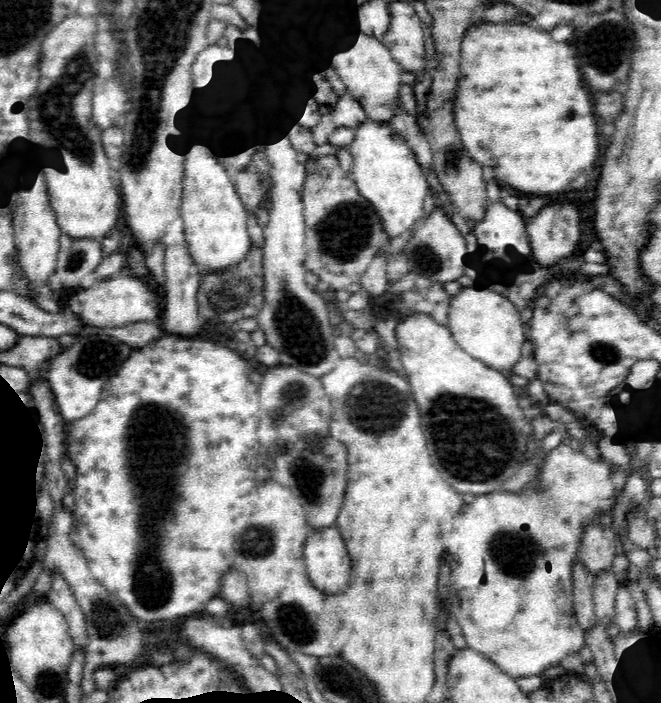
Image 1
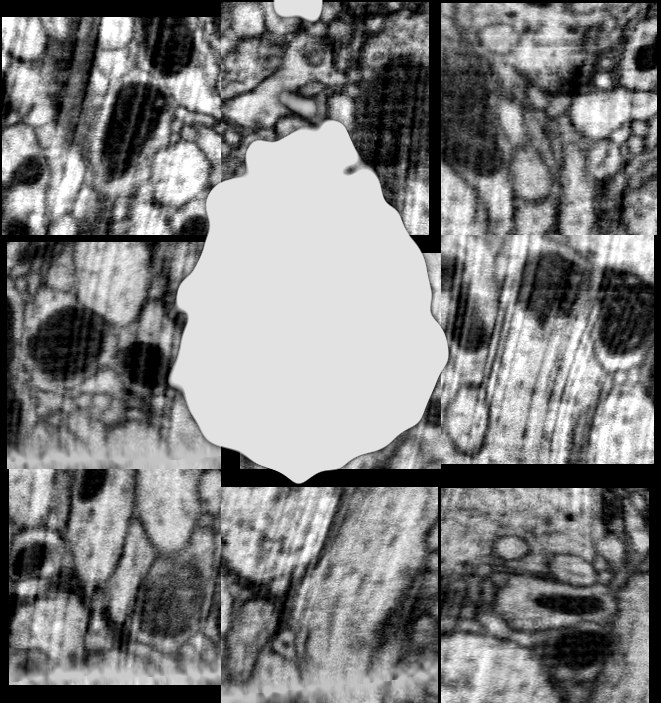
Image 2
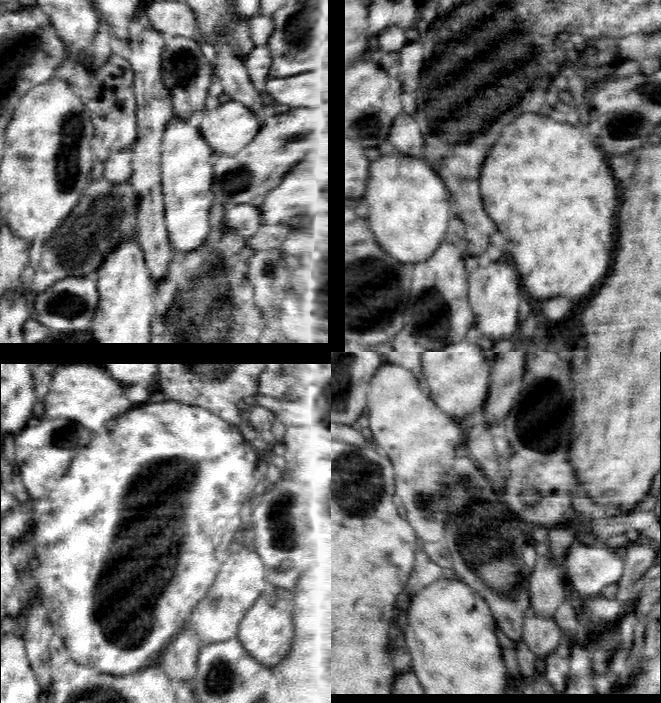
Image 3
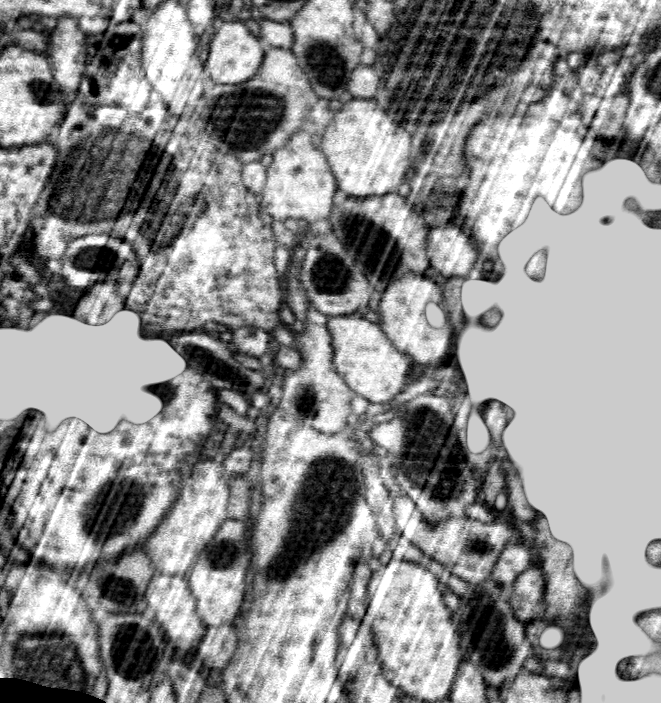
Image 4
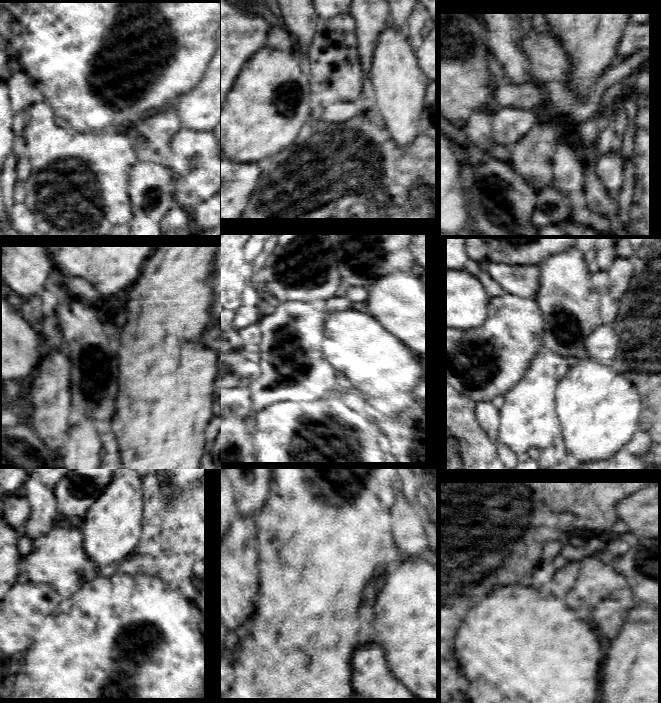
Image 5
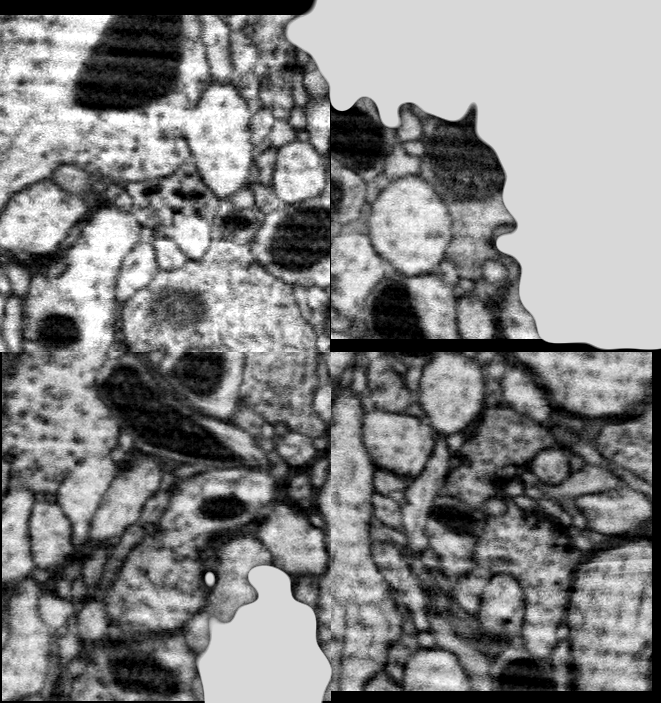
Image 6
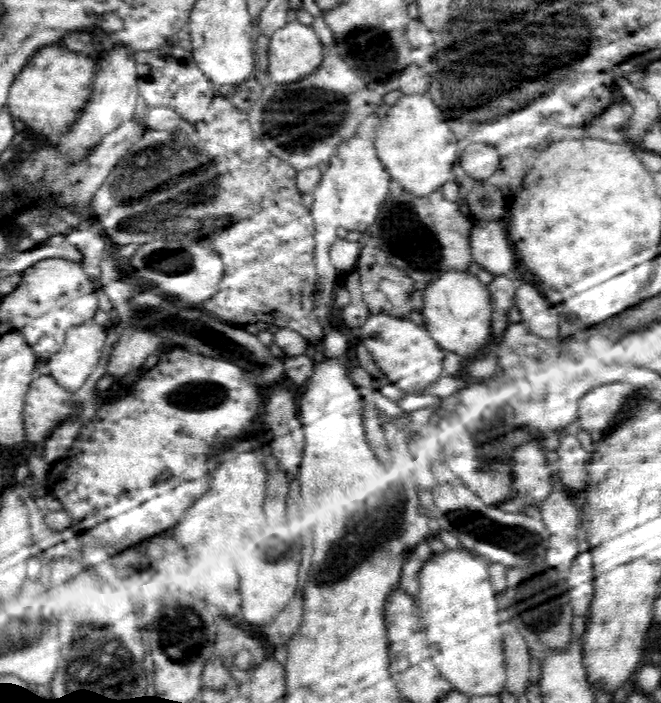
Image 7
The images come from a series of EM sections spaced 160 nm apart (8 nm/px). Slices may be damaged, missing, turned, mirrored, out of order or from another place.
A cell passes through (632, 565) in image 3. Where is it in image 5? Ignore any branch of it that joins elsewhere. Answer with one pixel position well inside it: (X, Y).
(637, 36)

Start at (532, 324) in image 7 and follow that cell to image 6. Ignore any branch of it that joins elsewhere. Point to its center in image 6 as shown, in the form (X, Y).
(523, 395)

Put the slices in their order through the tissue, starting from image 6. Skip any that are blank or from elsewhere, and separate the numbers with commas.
6, 7, 4, 5, 3, 2, 1

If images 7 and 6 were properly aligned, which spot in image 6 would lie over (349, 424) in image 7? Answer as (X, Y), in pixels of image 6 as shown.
(354, 519)

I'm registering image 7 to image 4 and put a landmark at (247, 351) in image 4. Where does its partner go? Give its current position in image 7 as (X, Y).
(294, 353)

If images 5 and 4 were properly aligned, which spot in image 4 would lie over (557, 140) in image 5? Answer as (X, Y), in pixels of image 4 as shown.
(555, 594)

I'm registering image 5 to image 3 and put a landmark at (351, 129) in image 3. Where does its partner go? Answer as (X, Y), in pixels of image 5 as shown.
(556, 341)

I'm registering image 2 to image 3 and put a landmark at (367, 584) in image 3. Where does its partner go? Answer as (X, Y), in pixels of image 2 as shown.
(544, 418)

